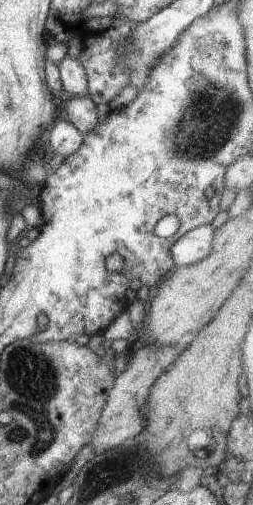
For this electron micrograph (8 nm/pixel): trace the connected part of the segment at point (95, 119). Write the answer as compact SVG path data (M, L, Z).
M89 95L70 98L66 105L67 121L72 123L83 135L88 134L102 121L102 111Z

